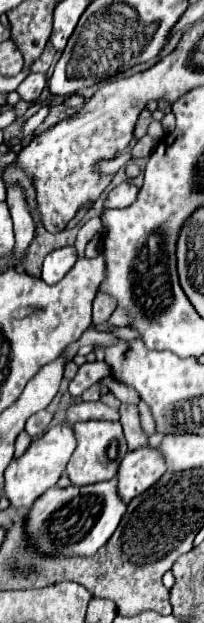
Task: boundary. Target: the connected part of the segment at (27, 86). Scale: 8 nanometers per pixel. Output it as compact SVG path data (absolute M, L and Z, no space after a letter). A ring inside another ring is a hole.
M30 73L30 75L18 85L16 91L18 91L20 99L32 103L32 101L36 101L36 99L40 97L44 85L46 85L46 77L44 77L42 73Z

